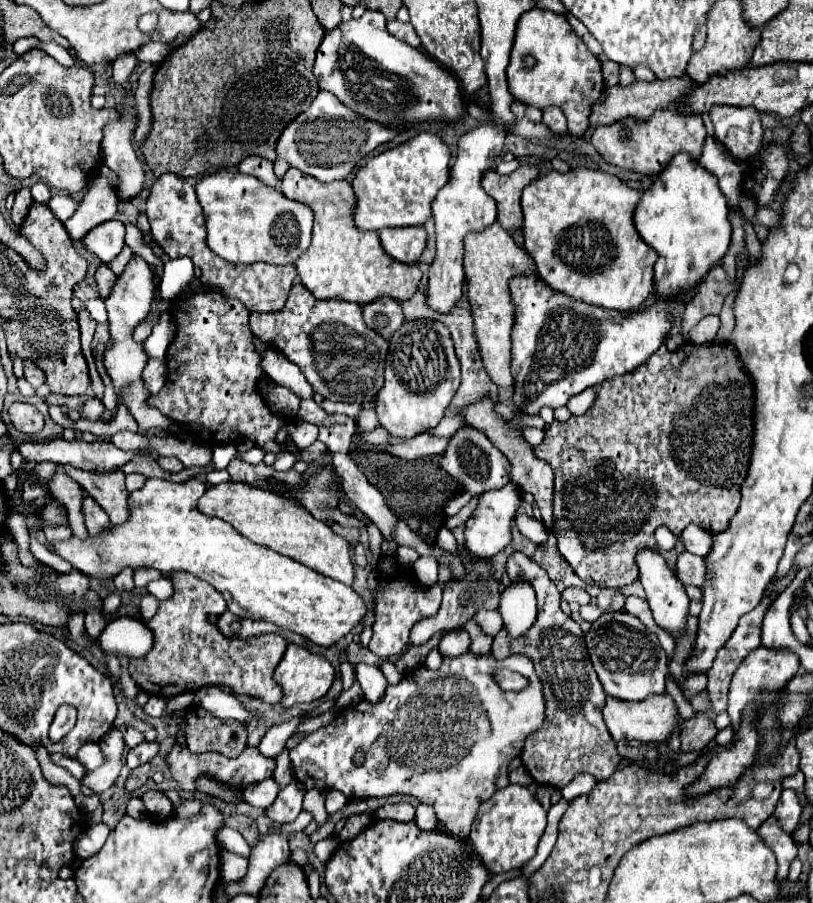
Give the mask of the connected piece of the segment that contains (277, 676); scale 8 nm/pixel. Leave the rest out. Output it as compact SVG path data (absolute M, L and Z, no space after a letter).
M288 644L288 648L286 648L286 652L284 652L284 656L282 656L282 660L274 672L274 680L284 690L282 706L286 706L286 708L294 706L294 704L302 704L302 702L308 704L308 702L320 700L330 690L334 678L336 678L336 672L324 656L314 654L314 652L306 650L304 646L298 646L298 644Z

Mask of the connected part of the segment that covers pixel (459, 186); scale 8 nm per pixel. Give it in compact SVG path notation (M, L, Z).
M492 122L480 128L472 128L468 134L464 134L458 140L458 154L456 154L456 164L450 172L450 180L432 202L432 216L436 222L436 256L434 256L434 262L430 264L426 306L432 308L434 312L440 312L440 314L450 312L450 308L454 308L462 296L462 286L466 280L464 266L462 266L464 236L468 232L480 232L496 220L496 204L482 190L480 180L482 180L482 174L492 168L492 160L500 156L506 134L508 132L504 126L492 124Z

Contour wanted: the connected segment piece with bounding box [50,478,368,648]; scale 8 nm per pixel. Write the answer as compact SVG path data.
M148 478L142 488L134 490L130 494L130 498L128 498L130 516L124 524L106 524L106 528L104 528L102 536L98 536L98 540L94 540L92 536L88 536L86 540L70 536L70 540L50 542L52 552L58 554L60 558L68 560L82 574L86 574L90 578L100 578L100 580L116 578L124 568L132 568L132 570L154 568L164 576L176 572L176 570L190 572L190 574L202 578L204 582L208 582L210 586L214 586L224 596L228 610L232 614L236 614L238 618L272 622L280 628L300 634L302 638L306 638L322 648L330 648L332 644L336 644L340 638L344 638L352 628L356 628L364 620L368 608L366 608L364 600L350 586L330 580L330 578L290 560L288 556L282 556L282 554L270 550L270 548L252 544L246 536L238 534L228 522L224 522L220 518L204 516L202 512L198 512L196 504L198 498L204 494L204 490L206 490L206 484L198 478L180 482L180 484L160 480L160 478Z

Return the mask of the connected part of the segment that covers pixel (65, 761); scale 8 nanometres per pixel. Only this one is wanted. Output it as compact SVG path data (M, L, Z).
M50 756L50 760L62 768L66 768L76 780L82 780L82 776L86 774L86 768L76 760L76 758L68 758L68 756Z

